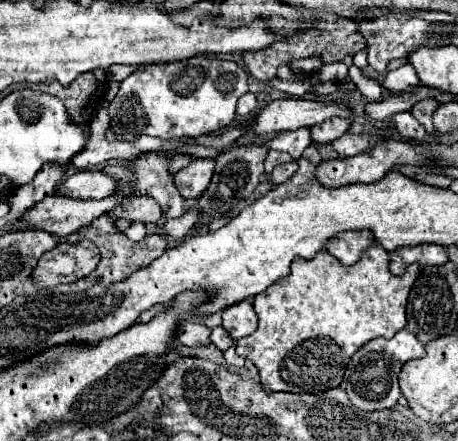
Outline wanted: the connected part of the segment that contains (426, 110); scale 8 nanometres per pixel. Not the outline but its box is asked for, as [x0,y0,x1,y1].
[411,100,439,134]

